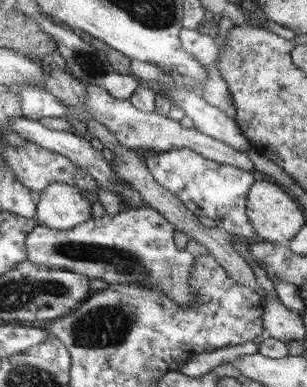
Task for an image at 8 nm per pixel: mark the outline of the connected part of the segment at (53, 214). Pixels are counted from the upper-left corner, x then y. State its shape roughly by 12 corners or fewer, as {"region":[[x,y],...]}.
{"region":[[52,183],[41,192],[40,225],[73,229],[92,218],[79,188]]}

